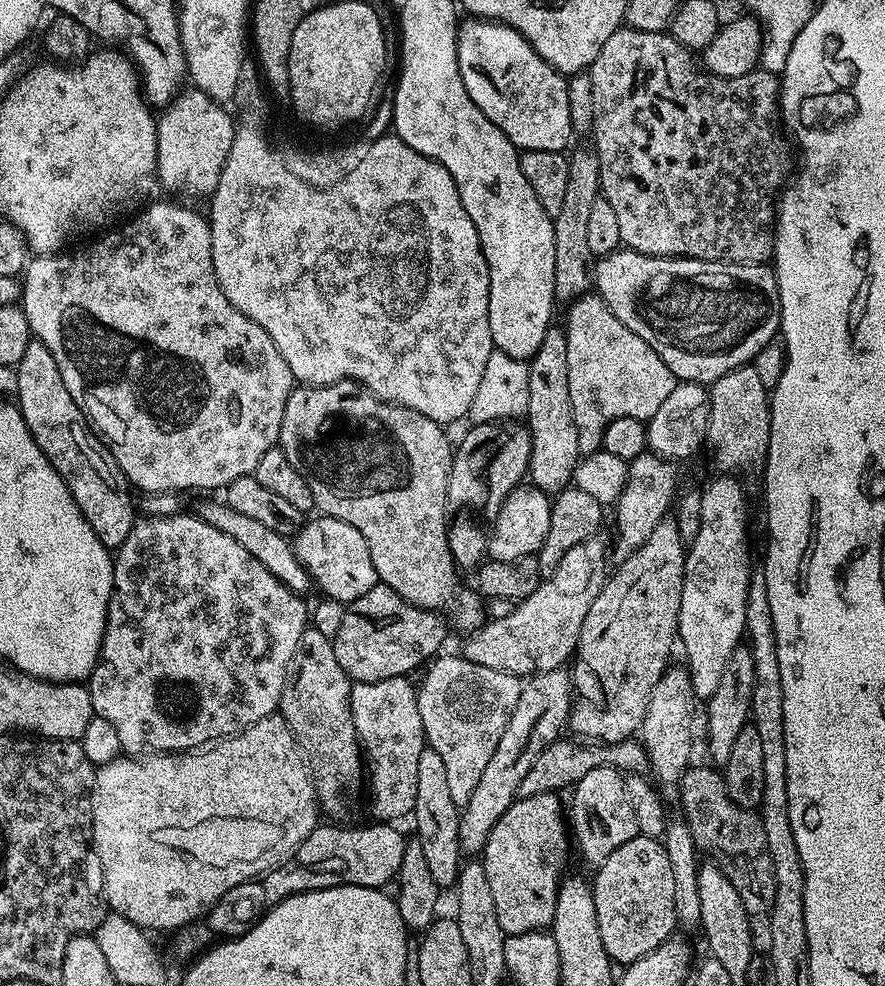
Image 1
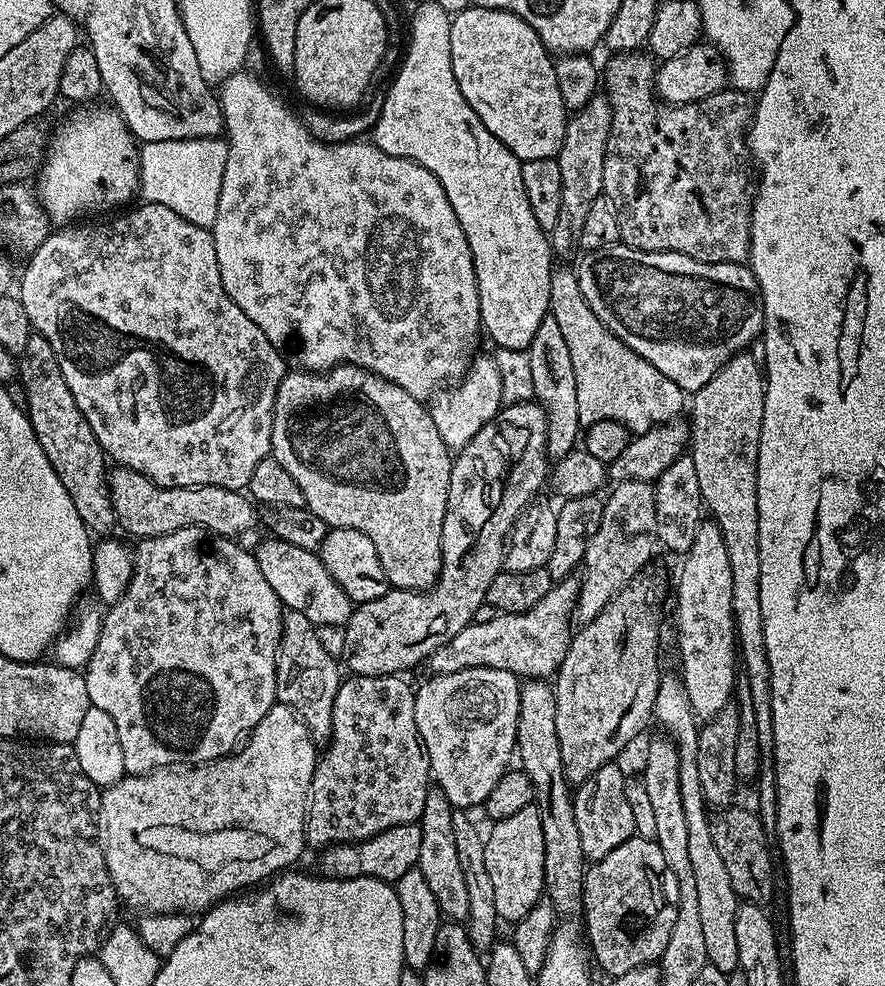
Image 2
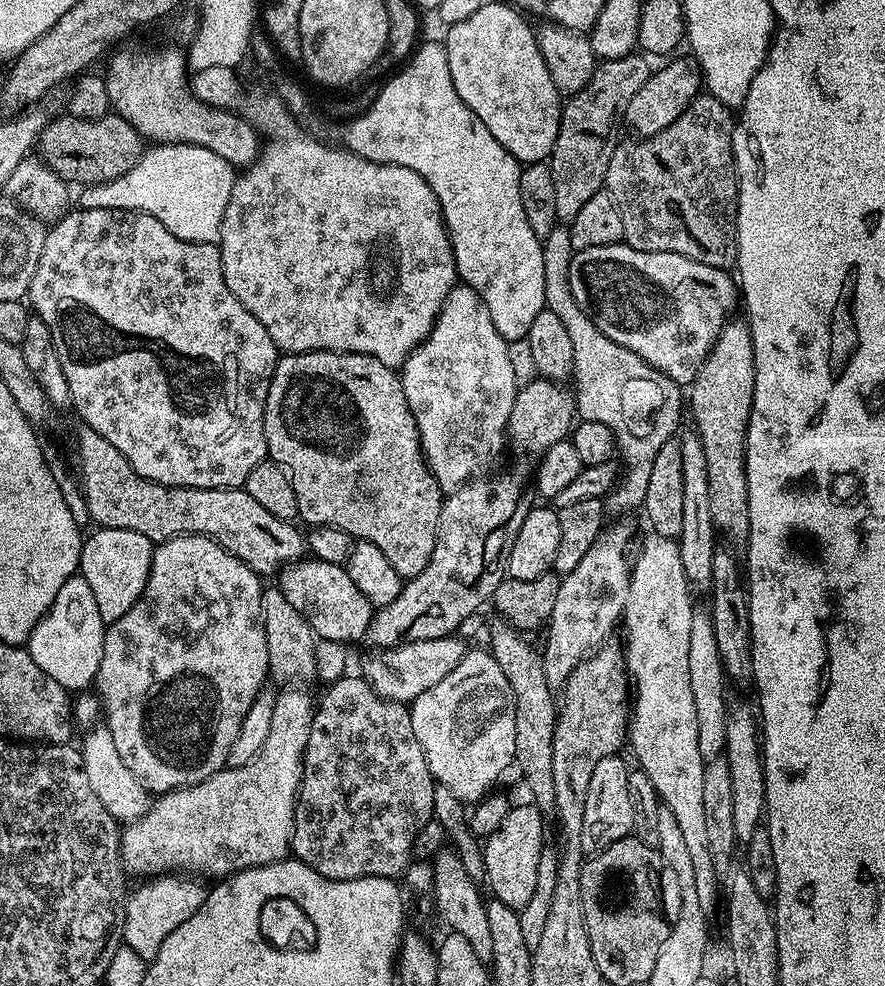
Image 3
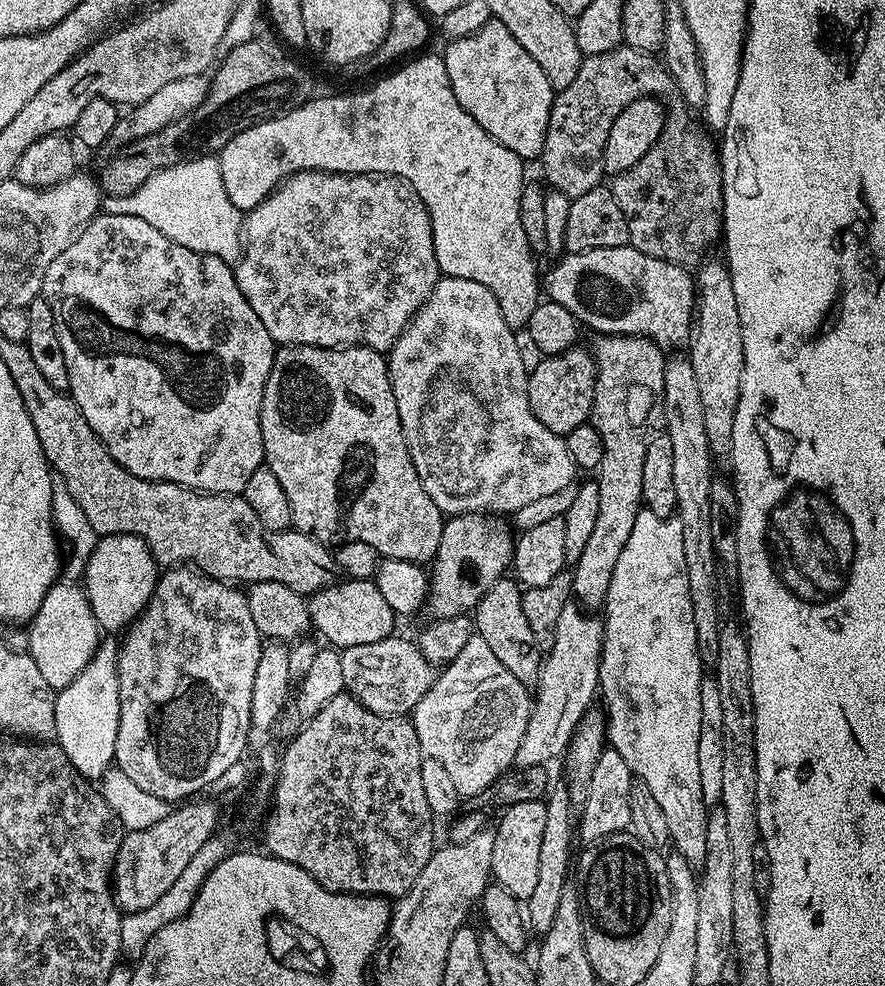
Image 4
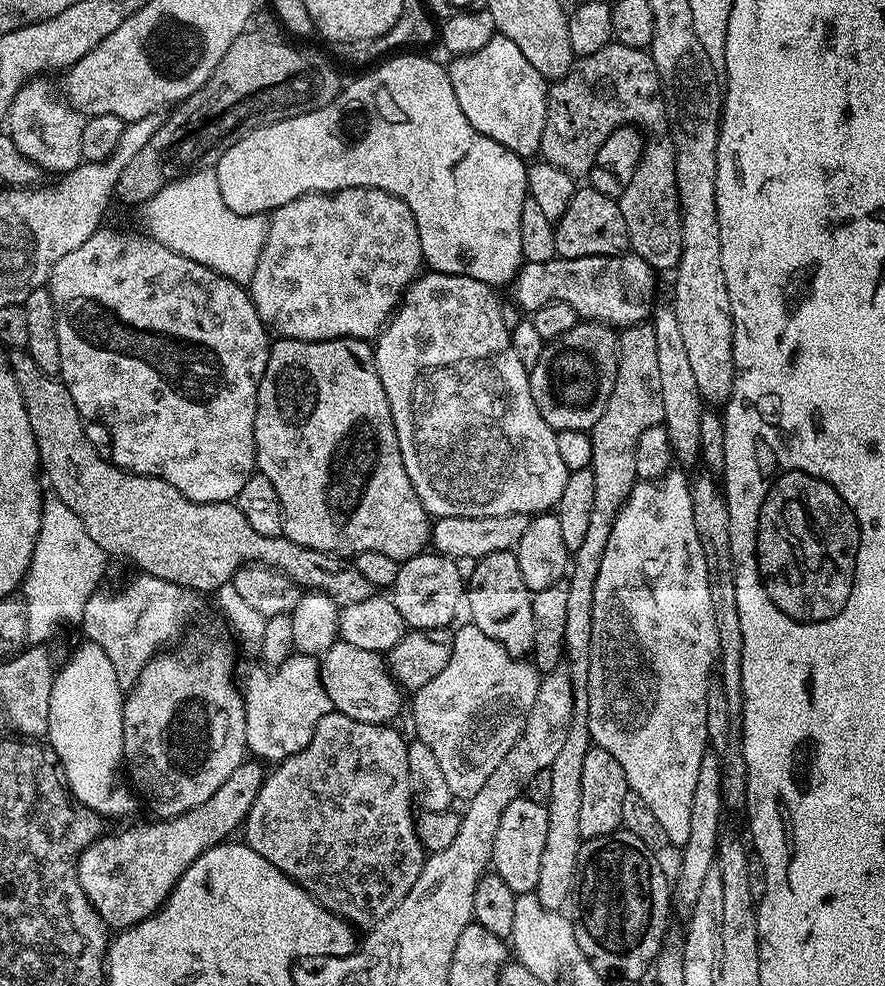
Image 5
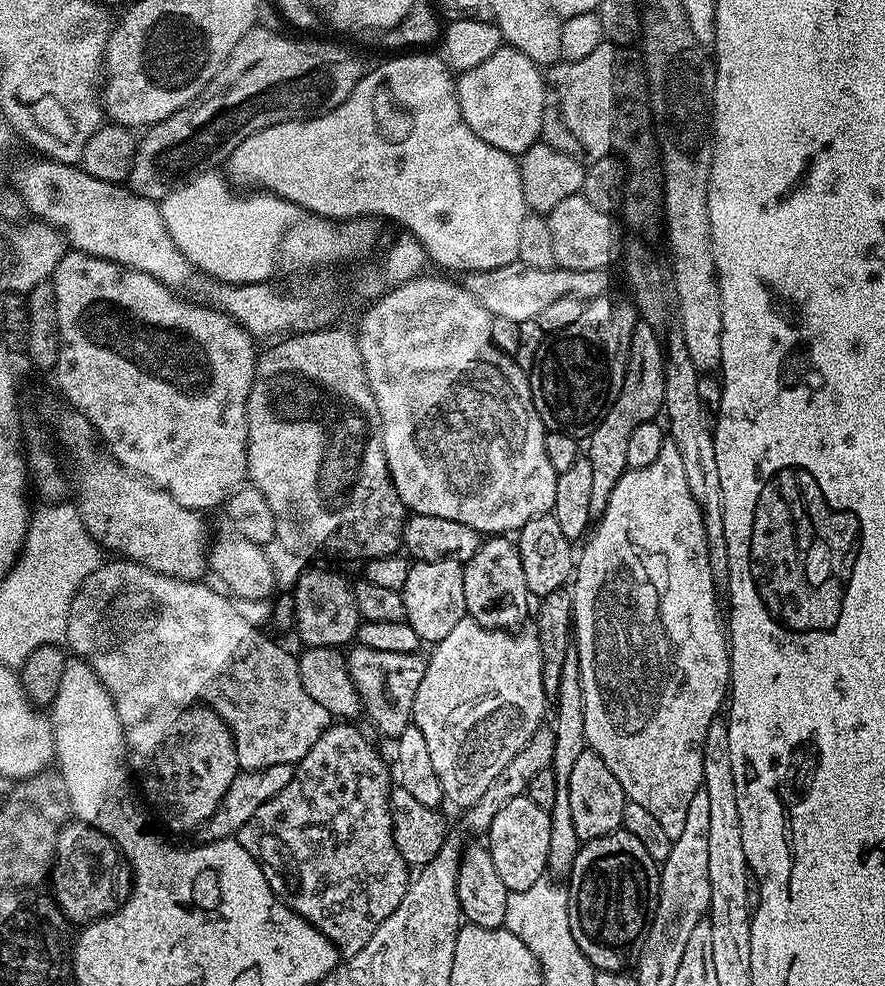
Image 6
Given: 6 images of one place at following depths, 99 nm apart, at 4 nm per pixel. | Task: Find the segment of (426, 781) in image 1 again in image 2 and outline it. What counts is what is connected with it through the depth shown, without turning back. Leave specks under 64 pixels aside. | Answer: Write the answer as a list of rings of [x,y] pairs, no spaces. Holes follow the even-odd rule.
[[[429,790],[426,794],[426,806],[422,806],[418,821],[422,830],[422,854],[418,867],[422,870],[422,878],[426,878],[434,898],[438,898],[441,913],[449,921],[464,922],[470,914],[470,897],[466,891],[466,874],[462,874],[462,866],[458,866],[458,849],[454,847],[453,811],[446,794],[438,790]]]

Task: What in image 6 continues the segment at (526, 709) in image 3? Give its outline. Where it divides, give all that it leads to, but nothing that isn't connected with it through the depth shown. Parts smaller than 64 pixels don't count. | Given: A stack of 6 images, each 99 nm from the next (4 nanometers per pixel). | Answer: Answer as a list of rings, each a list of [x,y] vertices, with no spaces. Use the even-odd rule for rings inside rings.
[[[492,534],[481,539],[474,558],[463,561],[462,594],[464,611],[482,626],[516,630],[524,619],[529,619],[530,593],[526,586],[526,574],[522,571],[520,546],[515,539],[504,534]]]

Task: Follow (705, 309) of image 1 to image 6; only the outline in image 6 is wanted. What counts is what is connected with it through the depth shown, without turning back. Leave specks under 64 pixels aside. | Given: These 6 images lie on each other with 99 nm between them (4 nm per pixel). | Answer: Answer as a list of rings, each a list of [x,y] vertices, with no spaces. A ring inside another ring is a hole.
[[[522,263],[498,266],[494,270],[482,270],[481,272],[469,272],[463,277],[464,289],[497,321],[509,320],[512,326],[519,326],[527,320],[535,320],[538,314],[549,302],[555,302],[557,298],[577,296],[579,300],[589,301],[605,295],[612,284],[613,273],[607,268],[598,270],[566,270],[554,267],[550,270],[534,270],[534,266],[526,266]]]

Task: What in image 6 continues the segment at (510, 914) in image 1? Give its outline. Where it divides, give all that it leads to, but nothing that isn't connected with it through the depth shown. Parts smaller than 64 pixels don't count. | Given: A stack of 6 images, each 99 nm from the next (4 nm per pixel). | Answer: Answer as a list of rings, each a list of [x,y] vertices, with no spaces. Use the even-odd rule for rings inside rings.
[[[527,794],[510,798],[510,802],[506,802],[506,806],[498,810],[498,814],[494,814],[494,822],[490,822],[486,833],[486,847],[509,892],[534,886],[534,882],[545,879],[548,872],[550,813],[542,810],[542,806],[537,806]]]

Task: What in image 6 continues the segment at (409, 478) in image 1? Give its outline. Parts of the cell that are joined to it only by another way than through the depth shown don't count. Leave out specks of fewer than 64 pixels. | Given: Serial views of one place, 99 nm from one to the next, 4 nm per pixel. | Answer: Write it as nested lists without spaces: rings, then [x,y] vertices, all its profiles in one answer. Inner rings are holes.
[[[329,326],[320,328],[317,332],[298,332],[295,334],[285,335],[283,338],[277,339],[273,348],[268,348],[259,353],[256,361],[256,377],[252,383],[250,390],[250,398],[248,399],[248,475],[251,487],[262,490],[262,498],[266,498],[266,502],[270,505],[270,511],[274,514],[274,526],[276,527],[276,540],[286,551],[292,556],[316,556],[321,552],[324,556],[333,556],[336,560],[360,560],[359,562],[367,562],[374,558],[382,558],[383,556],[395,556],[401,551],[402,541],[404,538],[404,522],[406,519],[406,509],[402,498],[398,498],[398,490],[394,486],[394,482],[388,473],[386,466],[386,450],[382,450],[382,426],[380,425],[380,415],[378,414],[378,402],[374,402],[374,390],[370,390],[370,382],[366,378],[366,366],[362,362],[362,350],[358,350],[358,342],[356,341],[355,331],[347,332],[344,328],[335,328]]]

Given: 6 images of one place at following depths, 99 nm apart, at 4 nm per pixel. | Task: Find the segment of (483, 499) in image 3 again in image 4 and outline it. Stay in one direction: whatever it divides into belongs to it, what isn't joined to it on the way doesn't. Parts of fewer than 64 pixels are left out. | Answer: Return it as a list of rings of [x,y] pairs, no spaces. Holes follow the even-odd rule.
[[[573,346],[557,356],[545,356],[528,374],[530,410],[544,423],[546,430],[565,433],[574,426],[589,423],[596,389],[596,360],[587,347]],[[465,512],[461,515],[445,519],[442,530],[442,542],[438,542],[436,556],[430,561],[430,583],[428,586],[427,611],[432,611],[431,619],[445,620],[471,613],[478,602],[509,571],[512,563],[514,532],[507,519],[496,514],[482,512]]]

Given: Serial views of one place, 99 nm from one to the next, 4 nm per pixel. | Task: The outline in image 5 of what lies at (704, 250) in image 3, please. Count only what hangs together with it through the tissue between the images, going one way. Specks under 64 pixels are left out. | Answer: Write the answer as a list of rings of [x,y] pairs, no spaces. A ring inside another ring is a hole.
[[[660,134],[645,143],[642,162],[638,162],[638,170],[634,170],[634,178],[630,178],[630,186],[626,186],[624,193],[618,197],[618,203],[622,210],[622,218],[626,218],[631,251],[641,256],[653,270],[675,269],[682,254],[682,230],[680,229],[680,199],[676,189],[676,174],[672,171],[671,136]]]

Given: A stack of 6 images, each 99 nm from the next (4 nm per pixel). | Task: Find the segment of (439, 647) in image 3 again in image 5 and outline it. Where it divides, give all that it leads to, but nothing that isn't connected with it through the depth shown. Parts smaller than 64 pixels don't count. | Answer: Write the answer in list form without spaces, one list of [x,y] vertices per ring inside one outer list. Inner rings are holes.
[[[337,639],[319,657],[319,661],[320,681],[335,711],[358,722],[371,724],[388,724],[399,714],[402,689],[392,679],[392,673],[381,653],[358,650],[358,646],[350,646],[350,642]]]

